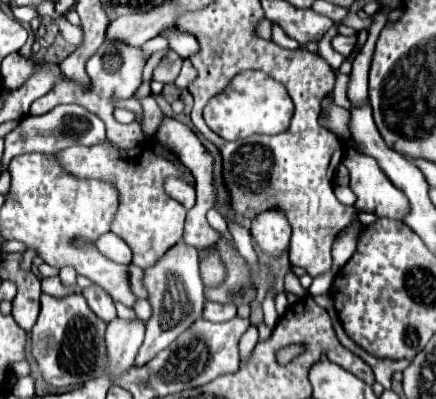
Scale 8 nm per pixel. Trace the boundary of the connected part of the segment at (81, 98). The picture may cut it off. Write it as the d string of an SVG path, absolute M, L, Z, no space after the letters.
M104 41L100 45L100 49L86 61L86 73L90 75L90 81L92 81L92 87L88 91L82 89L82 85L72 83L70 79L64 79L48 95L44 95L42 99L32 103L30 113L32 115L34 113L48 113L50 109L54 109L60 103L78 103L78 105L86 107L88 111L96 113L100 119L104 119L104 123L106 123L106 137L112 143L116 143L120 147L140 145L142 143L140 141L142 139L142 131L136 131L136 122L129 124L129 126L119 124L113 116L114 107L112 107L110 99L132 97L138 91L138 87L142 85L144 67L146 67L146 53L140 47L132 47L132 45L126 45L122 41Z

